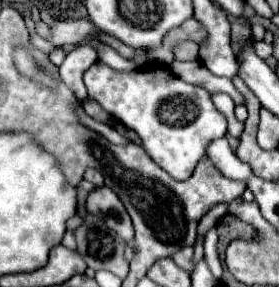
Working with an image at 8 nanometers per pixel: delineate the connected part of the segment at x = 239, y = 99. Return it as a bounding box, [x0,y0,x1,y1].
[171,61,245,105]

